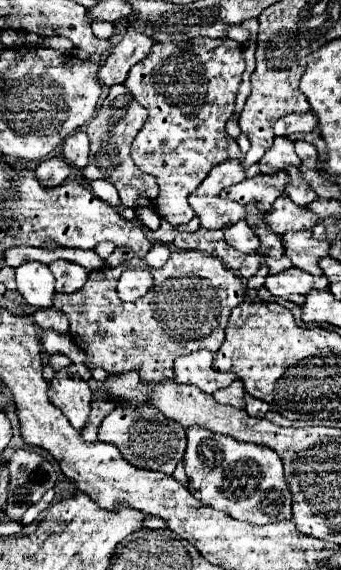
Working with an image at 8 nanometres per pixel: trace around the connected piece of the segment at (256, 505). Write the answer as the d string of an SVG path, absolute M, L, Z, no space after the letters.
M195 425L187 429L187 451L183 461L189 477L189 491L209 507L251 525L289 521L293 517L291 491L285 481L283 463L273 449L257 443L243 443Z

